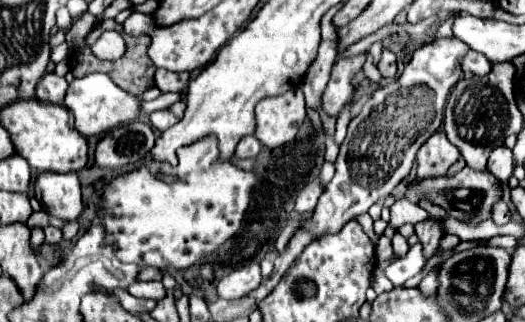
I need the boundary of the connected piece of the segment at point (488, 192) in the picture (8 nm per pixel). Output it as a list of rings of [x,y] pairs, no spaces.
[[[465,167],[453,179],[437,177],[437,179],[427,179],[419,185],[411,183],[409,189],[407,189],[407,199],[417,203],[419,197],[427,197],[433,205],[443,207],[457,221],[463,221],[463,223],[469,223],[469,225],[479,225],[479,223],[491,219],[493,205],[497,201],[501,201],[501,187],[489,171],[475,171],[471,167]]]

